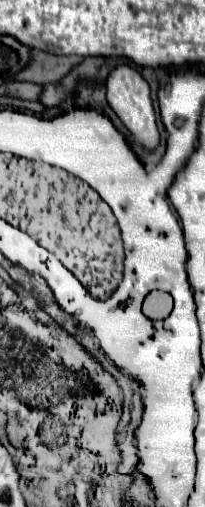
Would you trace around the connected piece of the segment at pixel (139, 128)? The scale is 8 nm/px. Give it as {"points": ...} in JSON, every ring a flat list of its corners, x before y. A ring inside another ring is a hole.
{"points":[[120,65,110,73,110,77,106,81,106,91,108,91,108,105,114,109,114,113,124,123,124,127,132,133,132,137,146,151,156,149,158,141,160,141,160,133,156,127,156,113,154,113,152,99,150,99,150,87,144,81,144,77,136,69,132,69,128,65]]}

